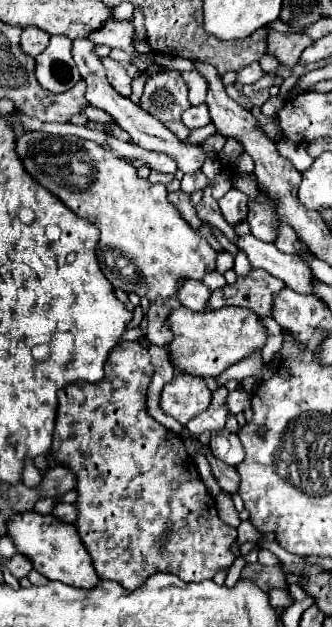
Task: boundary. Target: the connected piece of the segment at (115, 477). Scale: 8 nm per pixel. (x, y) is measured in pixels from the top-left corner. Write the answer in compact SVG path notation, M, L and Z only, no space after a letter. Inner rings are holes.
M125 342L125 344L119 344L111 350L107 362L105 362L105 378L95 382L95 384L89 384L89 382L75 382L75 384L69 384L65 386L63 390L59 390L57 394L57 400L59 400L59 406L57 406L57 418L55 418L55 432L53 432L53 444L51 444L51 456L55 458L57 464L61 466L67 466L75 478L77 478L77 500L75 500L75 506L77 506L77 518L73 522L81 542L85 544L87 552L91 554L93 558L93 566L99 574L101 580L115 580L119 582L121 586L125 586L127 590L137 590L139 586L145 584L145 580L151 576L151 574L157 574L157 572L169 572L169 574L175 574L179 576L183 582L199 582L199 580L205 580L205 578L213 578L219 570L229 570L233 560L237 558L231 550L233 542L237 540L237 530L227 526L219 516L217 516L217 508L215 508L215 498L207 492L205 484L201 482L199 478L199 472L195 470L195 462L193 458L187 454L185 450L185 444L183 444L183 438L179 434L173 434L171 430L167 430L165 426L161 426L157 420L153 420L149 414L147 414L147 388L149 388L149 382L153 378L153 364L151 364L151 356L147 352L147 348L143 348L139 342ZM153 454L167 454L167 462L161 462L157 456Z

